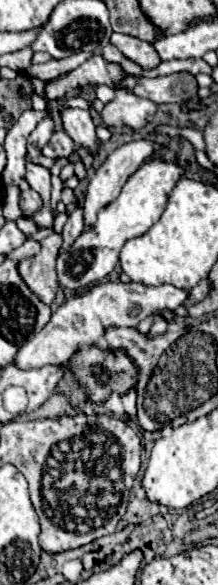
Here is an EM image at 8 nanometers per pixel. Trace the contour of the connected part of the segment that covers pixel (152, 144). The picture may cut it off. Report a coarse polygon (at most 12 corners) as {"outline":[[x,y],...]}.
{"outline":[[146,139],[118,147],[86,189],[84,223],[114,201],[134,171],[162,145]]}

